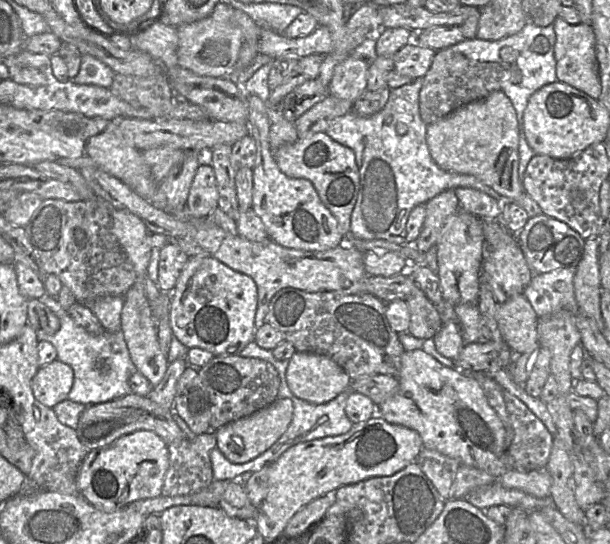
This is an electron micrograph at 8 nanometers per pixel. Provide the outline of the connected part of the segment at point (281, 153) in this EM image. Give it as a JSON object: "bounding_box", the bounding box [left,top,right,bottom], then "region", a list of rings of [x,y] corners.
{"bounding_box":[273,132,425,264],"region":[[[317,132],[307,138],[298,138],[294,143],[287,143],[273,152],[279,169],[289,177],[309,180],[319,195],[322,203],[336,217],[344,236],[341,245],[353,246],[363,252],[372,249],[385,249],[399,253],[409,263],[423,264],[425,253],[420,252],[415,243],[396,244],[384,239],[364,240],[353,236],[351,232],[351,214],[359,193],[359,168],[354,151],[333,140],[325,132]]]}

